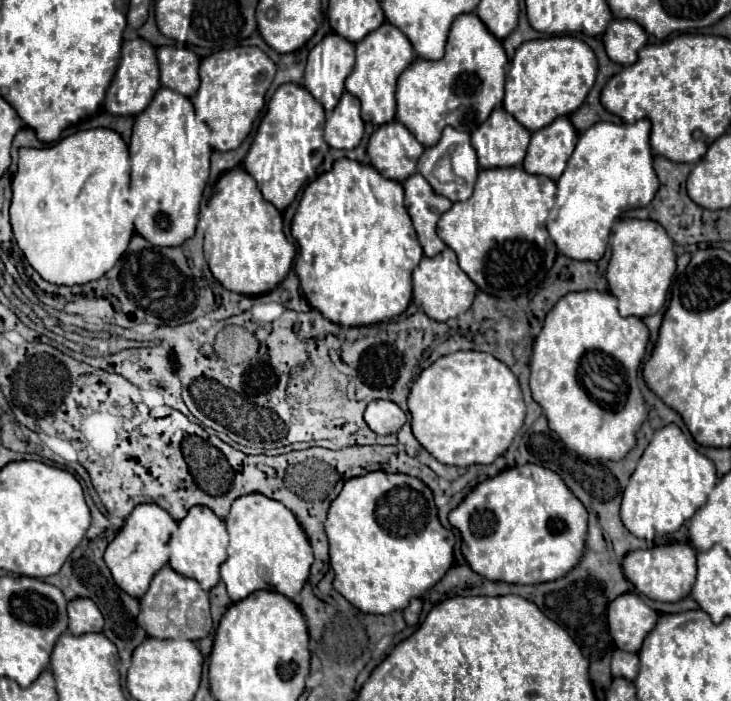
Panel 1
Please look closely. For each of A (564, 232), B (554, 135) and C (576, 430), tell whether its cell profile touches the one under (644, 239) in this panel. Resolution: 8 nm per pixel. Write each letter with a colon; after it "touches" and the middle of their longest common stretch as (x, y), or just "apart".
A: touches (611, 230)
B: apart
C: touches (618, 309)

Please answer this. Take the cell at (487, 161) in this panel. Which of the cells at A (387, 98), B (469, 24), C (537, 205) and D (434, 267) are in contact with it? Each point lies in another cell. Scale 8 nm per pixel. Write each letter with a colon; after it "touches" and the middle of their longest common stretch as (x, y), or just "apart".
A: apart
B: touches (486, 119)
C: touches (501, 167)
D: apart

